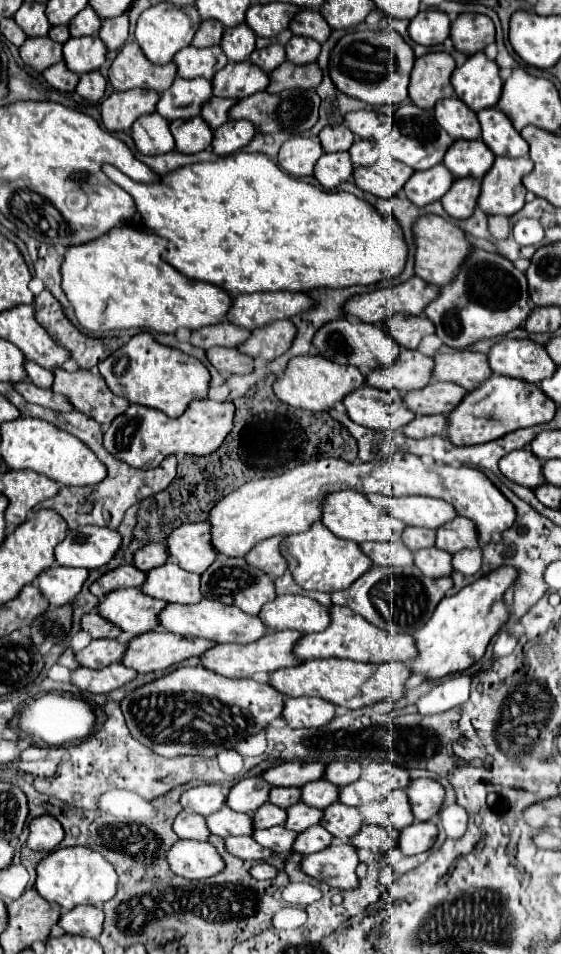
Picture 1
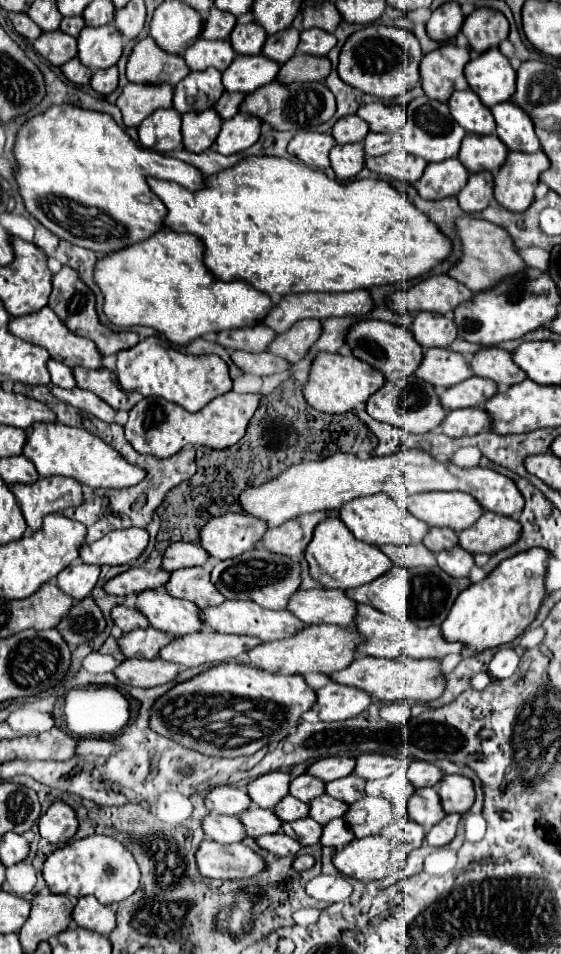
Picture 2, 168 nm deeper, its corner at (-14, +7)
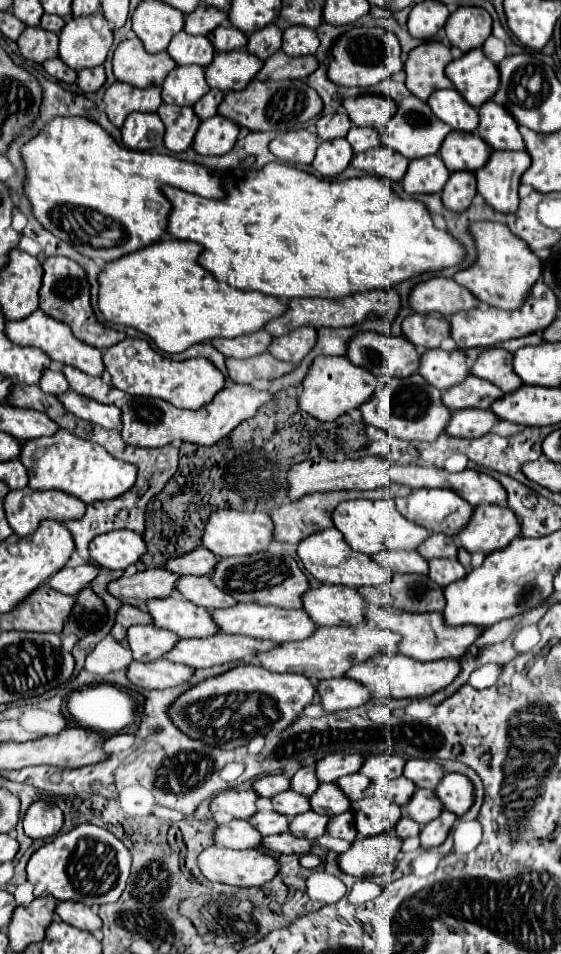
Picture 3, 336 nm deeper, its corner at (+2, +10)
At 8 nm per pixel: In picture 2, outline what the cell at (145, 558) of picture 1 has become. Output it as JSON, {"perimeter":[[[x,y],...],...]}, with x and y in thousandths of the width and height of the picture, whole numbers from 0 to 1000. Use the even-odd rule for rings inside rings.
{"perimeter":[[[310,568],[299,572],[299,577],[289,583],[289,595],[299,600],[310,600],[317,595],[335,593],[360,593],[371,587],[371,581],[357,570],[339,568]]]}

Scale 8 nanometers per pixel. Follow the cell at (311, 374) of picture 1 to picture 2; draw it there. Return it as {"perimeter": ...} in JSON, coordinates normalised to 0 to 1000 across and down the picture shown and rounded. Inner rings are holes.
{"perimeter":[[[567,369],[553,386],[549,400],[538,407],[538,413],[556,428],[585,434],[610,434],[631,430],[635,423],[652,421],[663,415],[663,411],[670,411],[681,403],[684,403],[684,392],[663,386],[660,382],[638,377],[635,373]]]}

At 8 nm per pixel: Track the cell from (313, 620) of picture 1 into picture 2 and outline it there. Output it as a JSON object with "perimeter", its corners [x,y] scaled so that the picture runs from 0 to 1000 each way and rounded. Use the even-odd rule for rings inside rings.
{"perimeter":[[[531,618],[513,631],[513,639],[535,646],[542,654],[602,654],[624,656],[635,644],[635,631],[613,618]]]}

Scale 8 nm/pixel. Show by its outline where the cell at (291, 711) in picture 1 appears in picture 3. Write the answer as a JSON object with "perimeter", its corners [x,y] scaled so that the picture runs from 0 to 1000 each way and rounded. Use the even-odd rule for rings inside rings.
{"perimeter":[[[610,710],[610,712],[570,714],[567,733],[585,747],[595,747],[595,745],[652,739],[667,733],[667,729],[663,729],[660,720],[638,716],[624,710]]]}

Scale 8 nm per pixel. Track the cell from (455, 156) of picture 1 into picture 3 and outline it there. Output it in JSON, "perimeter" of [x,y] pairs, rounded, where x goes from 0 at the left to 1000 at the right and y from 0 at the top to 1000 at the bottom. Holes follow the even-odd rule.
{"perimeter":[[[802,137],[784,154],[784,165],[802,181],[809,179],[852,179],[866,173],[877,156],[848,144],[848,139]]]}

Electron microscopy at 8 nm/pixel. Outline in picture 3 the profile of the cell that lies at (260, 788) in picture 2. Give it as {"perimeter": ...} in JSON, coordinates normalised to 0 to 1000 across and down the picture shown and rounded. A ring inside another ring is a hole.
{"perimeter":[[[471,812],[453,821],[453,829],[463,835],[488,835],[517,825],[517,817],[506,812]]]}

